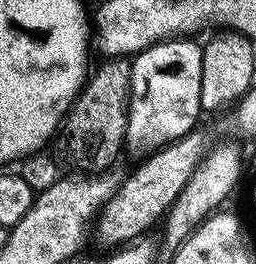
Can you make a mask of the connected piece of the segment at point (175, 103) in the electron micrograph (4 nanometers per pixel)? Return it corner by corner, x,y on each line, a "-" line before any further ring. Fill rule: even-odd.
174,38
169,41
163,41
161,44
154,45
154,47
147,49
145,52
140,53
138,57
132,60
131,67
131,97
128,101
128,118
127,129
137,129
137,141
147,141
152,143
154,148
158,148
170,143
179,141
188,134
194,132
198,128
198,121
203,117
204,110
202,107
201,95
203,89
203,50
204,48
199,44
197,45
193,39
188,38

